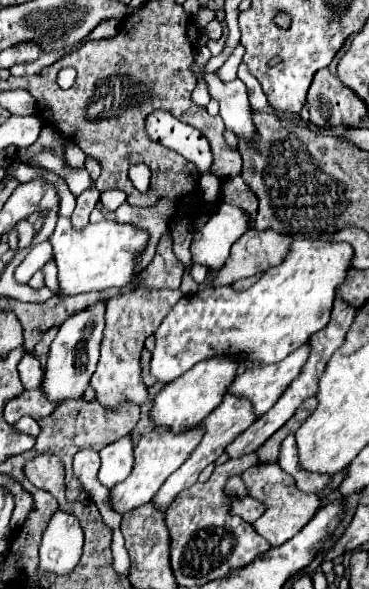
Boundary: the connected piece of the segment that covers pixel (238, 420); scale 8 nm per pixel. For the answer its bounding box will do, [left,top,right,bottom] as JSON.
[152,395,256,509]

